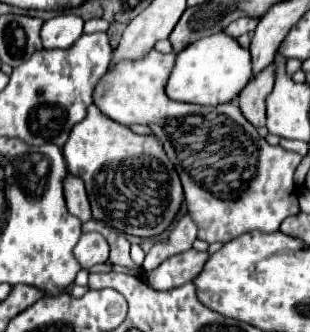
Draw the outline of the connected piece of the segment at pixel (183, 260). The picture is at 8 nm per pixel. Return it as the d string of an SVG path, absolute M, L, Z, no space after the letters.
M188 250L184 254L178 254L176 258L168 258L168 262L162 262L156 270L146 272L144 280L154 290L172 290L184 286L186 282L192 282L196 274L202 272L208 258L208 252Z

